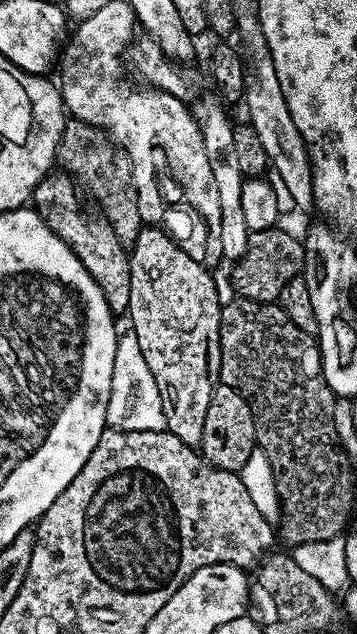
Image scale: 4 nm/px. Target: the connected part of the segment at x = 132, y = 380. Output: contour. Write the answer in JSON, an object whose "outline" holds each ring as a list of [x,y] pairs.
{"outline":[[[131,332],[117,339],[115,348],[115,372],[111,372],[111,396],[107,404],[106,427],[115,430],[164,430],[163,400],[143,352],[139,352],[139,340]]]}

